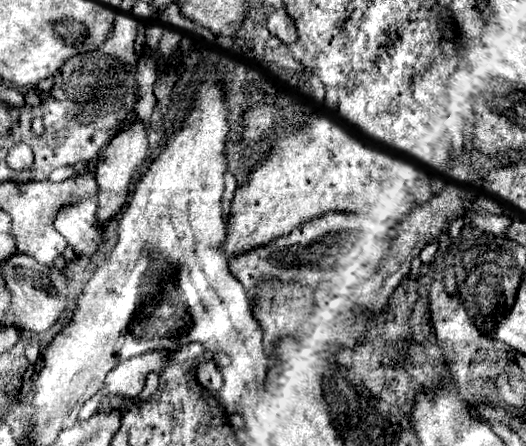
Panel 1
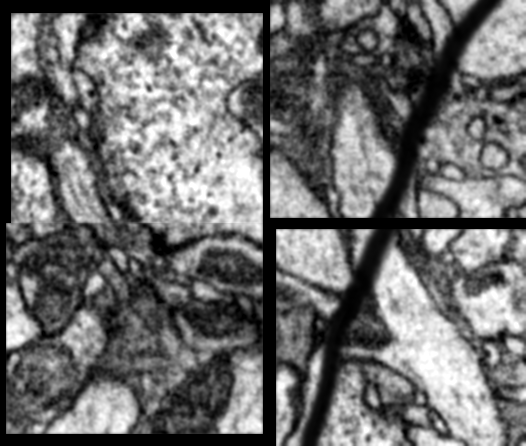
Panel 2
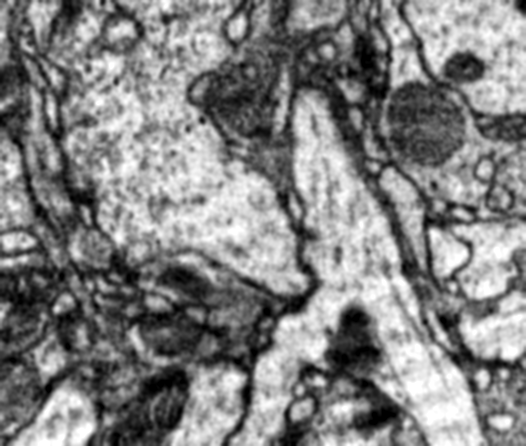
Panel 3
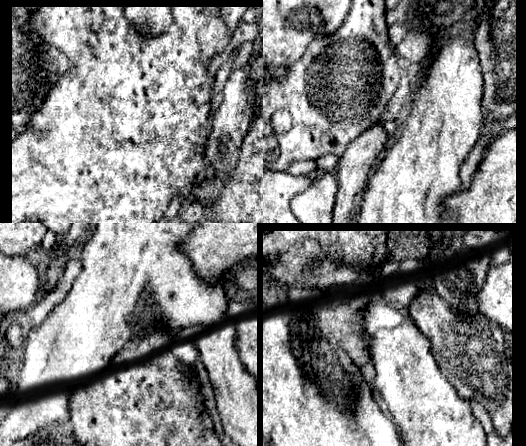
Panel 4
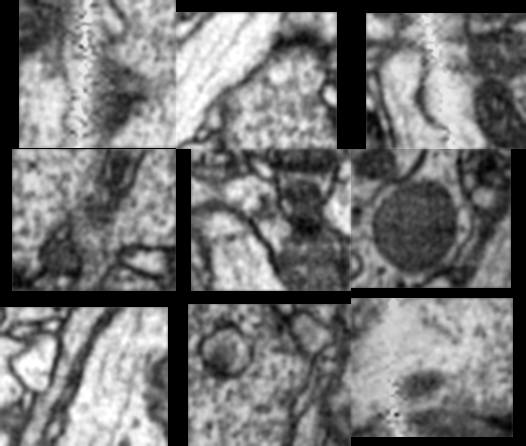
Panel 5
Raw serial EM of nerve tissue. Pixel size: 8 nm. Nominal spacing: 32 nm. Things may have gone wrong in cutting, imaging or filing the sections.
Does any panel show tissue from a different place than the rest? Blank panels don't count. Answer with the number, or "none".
none

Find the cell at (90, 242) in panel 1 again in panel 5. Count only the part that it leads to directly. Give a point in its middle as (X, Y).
(33, 366)

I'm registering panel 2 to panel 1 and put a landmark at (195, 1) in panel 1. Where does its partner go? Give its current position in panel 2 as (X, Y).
(361, 0)

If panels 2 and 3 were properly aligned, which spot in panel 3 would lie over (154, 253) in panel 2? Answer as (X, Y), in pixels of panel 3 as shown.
(116, 268)

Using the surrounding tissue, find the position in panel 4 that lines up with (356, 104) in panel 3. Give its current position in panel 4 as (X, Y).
(414, 61)

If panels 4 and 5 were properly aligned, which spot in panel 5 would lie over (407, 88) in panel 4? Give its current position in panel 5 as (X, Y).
(477, 238)

